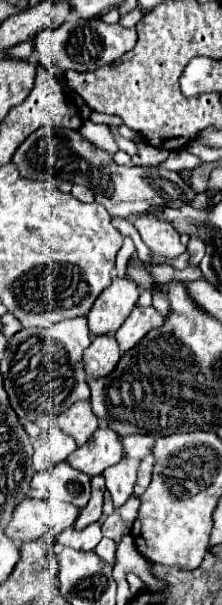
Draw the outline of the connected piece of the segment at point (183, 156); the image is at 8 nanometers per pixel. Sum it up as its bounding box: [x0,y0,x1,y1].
[159,150,200,172]

